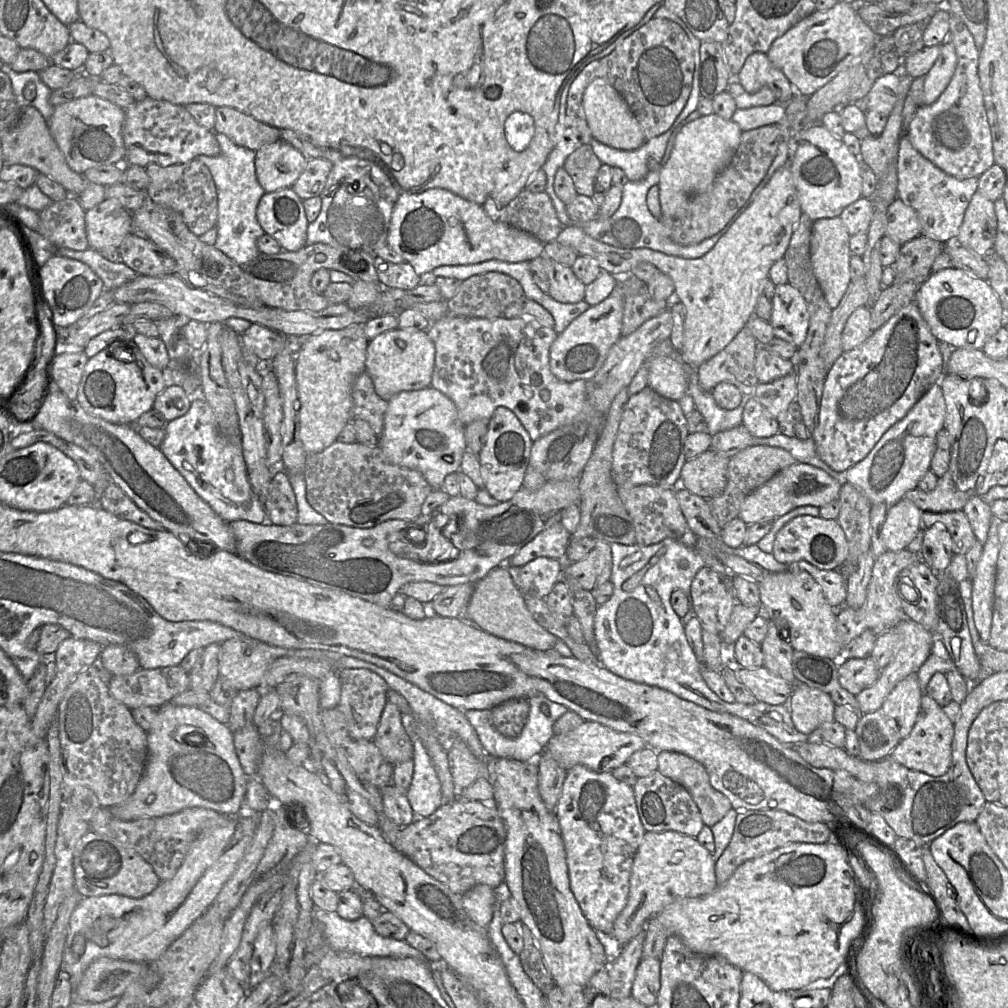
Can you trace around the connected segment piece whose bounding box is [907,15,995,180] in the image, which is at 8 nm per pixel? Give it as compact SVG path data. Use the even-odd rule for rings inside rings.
M952 15L950 18L947 40L954 45L956 51L957 65L955 72L945 91L934 103L917 108L908 127L907 136L914 149L946 174L960 180L979 178L995 163L991 130L978 75L980 49L975 45L974 38L965 23L956 15Z

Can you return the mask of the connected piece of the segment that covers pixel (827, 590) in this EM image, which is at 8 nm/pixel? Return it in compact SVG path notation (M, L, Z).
M805 560L789 565L788 569L799 568L807 571L813 579L821 586L828 603L835 609L845 605L847 596L846 579L838 569L822 570Z

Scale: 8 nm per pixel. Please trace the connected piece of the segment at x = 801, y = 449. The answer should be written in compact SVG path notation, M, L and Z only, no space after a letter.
M777 433L772 437L757 438L754 437L753 445L769 445L779 447L788 451L797 461L797 463L805 463L824 470L830 476L843 483L843 474L831 469L817 454L816 446L811 437L806 440L800 440L795 436L789 437Z

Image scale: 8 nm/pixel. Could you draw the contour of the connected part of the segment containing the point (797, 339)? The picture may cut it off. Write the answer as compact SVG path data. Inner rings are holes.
M789 282L776 285L772 299L772 315L768 321L774 336L799 348L809 329L809 311L798 289Z

